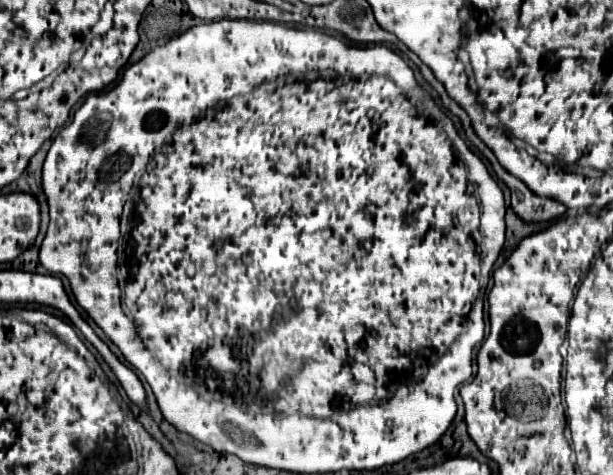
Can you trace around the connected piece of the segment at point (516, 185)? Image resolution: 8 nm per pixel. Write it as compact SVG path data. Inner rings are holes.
M488 149L488 153L484 157L490 161L496 177L502 179L510 187L510 191L512 191L512 211L516 211L518 217L524 223L554 221L554 219L560 219L566 213L566 207L562 203L530 193L530 189L520 179L514 179L506 169L502 169L498 165L498 161L496 161L496 157L494 157L494 153L490 149Z

